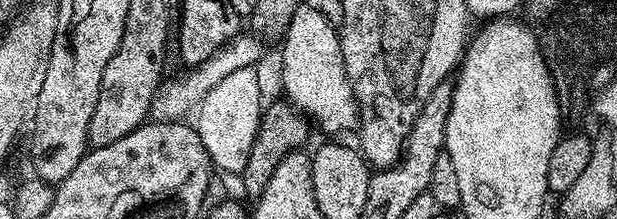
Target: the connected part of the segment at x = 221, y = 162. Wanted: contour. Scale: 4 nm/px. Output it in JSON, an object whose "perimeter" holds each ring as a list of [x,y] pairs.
{"perimeter":[[[254,67],[236,69],[229,77],[224,77],[216,89],[212,89],[202,98],[196,108],[198,123],[196,130],[211,164],[222,171],[241,173],[248,165],[252,145],[256,141],[258,126],[262,120],[262,83],[258,80]]]}

